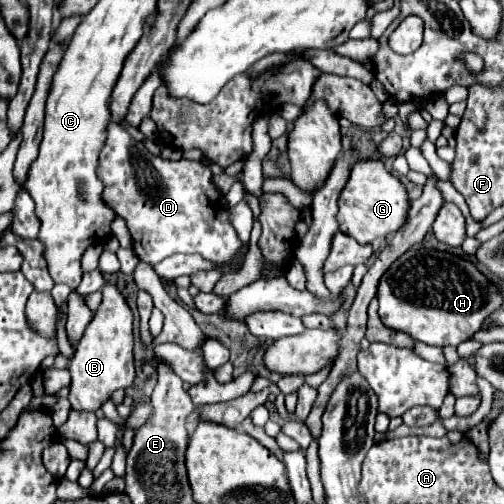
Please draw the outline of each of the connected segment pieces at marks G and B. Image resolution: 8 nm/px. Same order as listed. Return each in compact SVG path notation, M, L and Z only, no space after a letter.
M376 158L358 160L350 168L346 186L338 198L338 226L344 234L352 236L360 244L370 244L376 238L384 238L390 232L396 232L408 214L408 194L396 176L392 176L384 164Z
M104 284L102 304L94 312L82 340L74 350L74 358L68 366L72 374L68 400L76 412L96 412L106 400L110 400L114 390L126 390L134 380L134 360L132 360L132 312L118 292L116 284Z

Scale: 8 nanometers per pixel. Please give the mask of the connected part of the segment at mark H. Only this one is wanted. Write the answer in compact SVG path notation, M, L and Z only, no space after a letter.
M412 248L400 256L380 278L378 294L380 320L386 328L406 332L414 340L432 346L458 346L472 338L482 322L500 308L498 290L476 266L450 252Z

